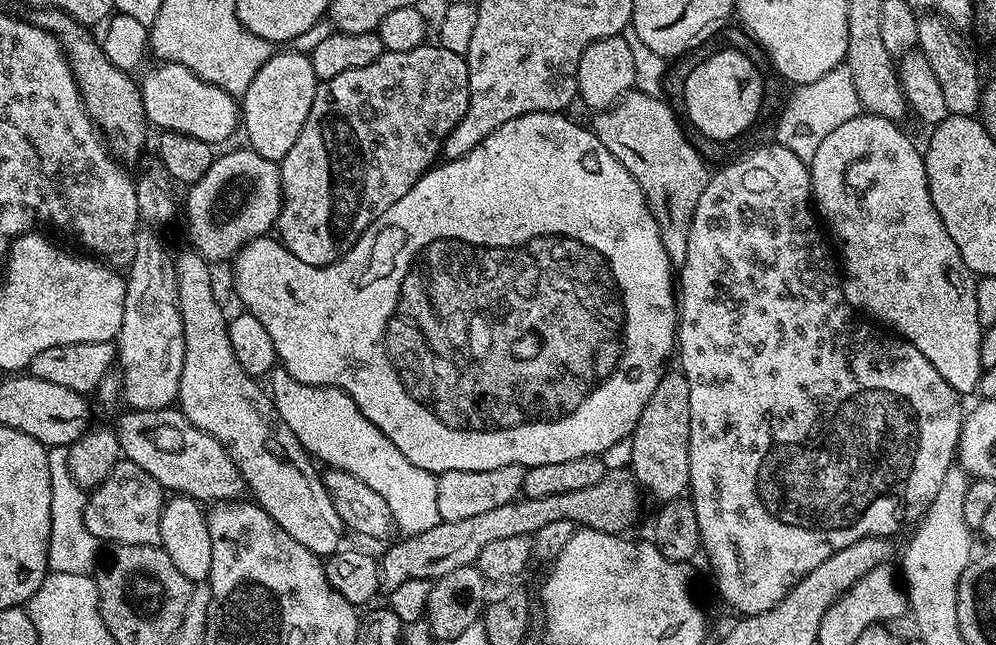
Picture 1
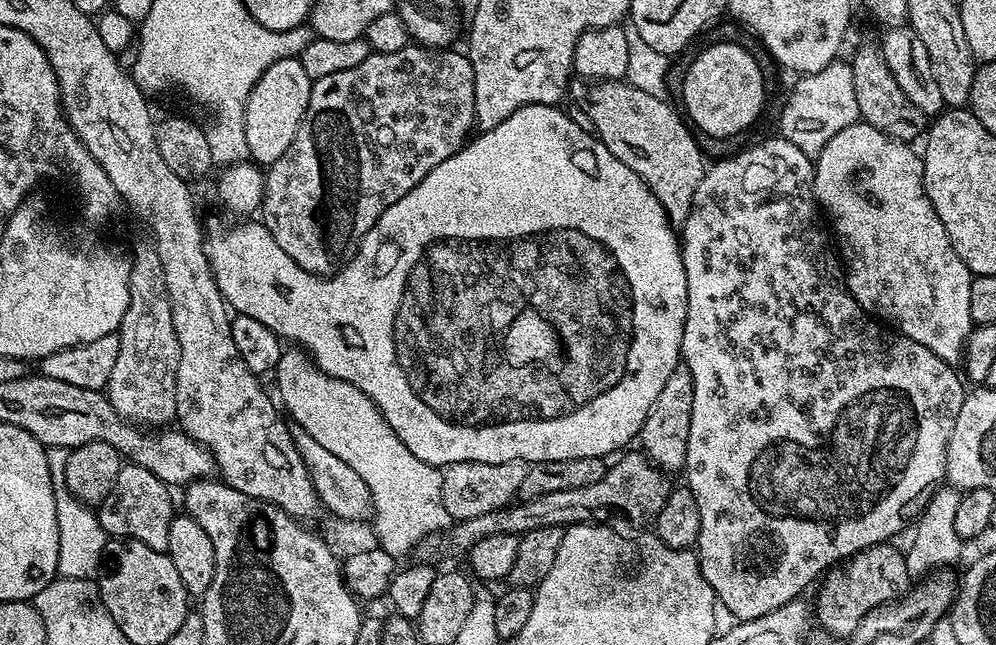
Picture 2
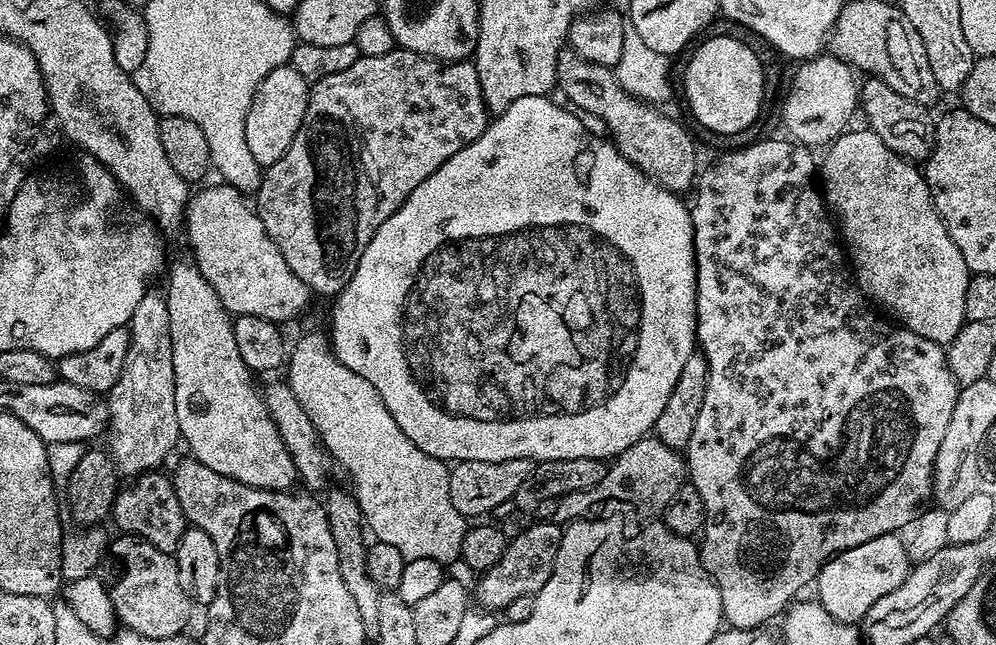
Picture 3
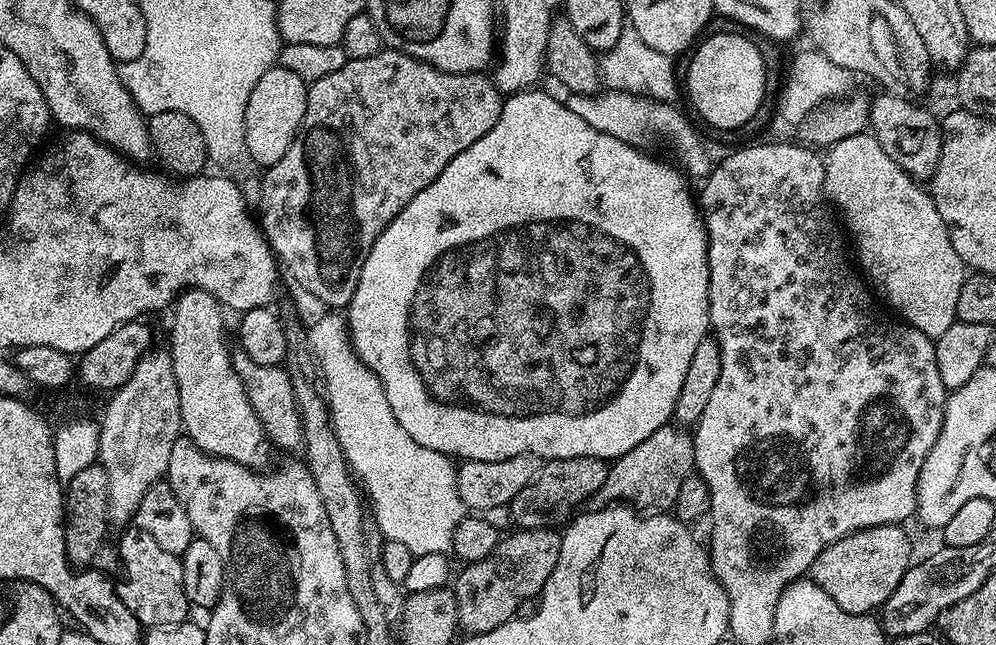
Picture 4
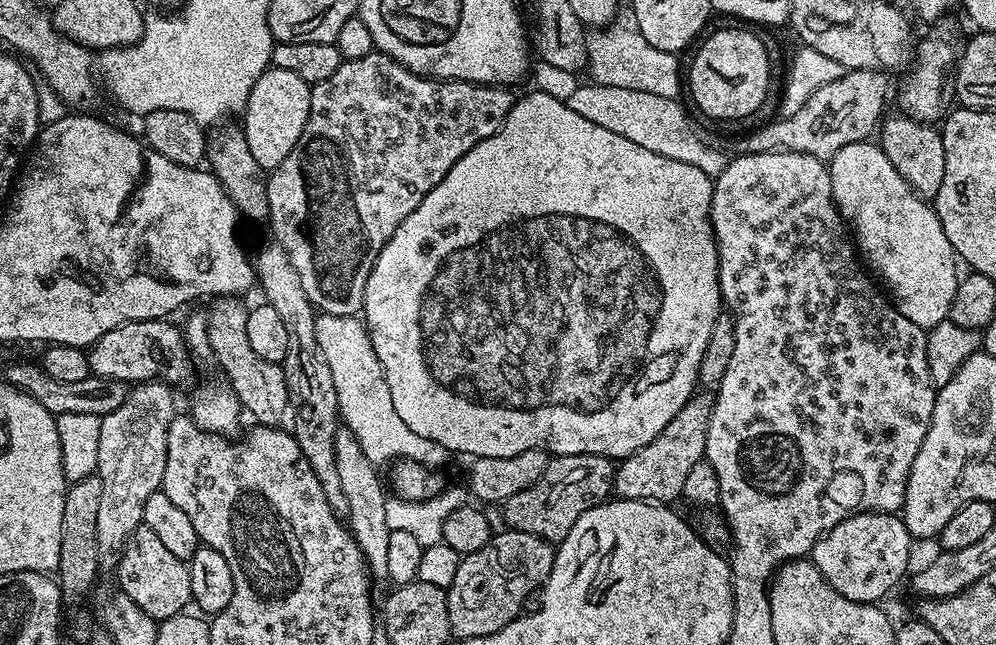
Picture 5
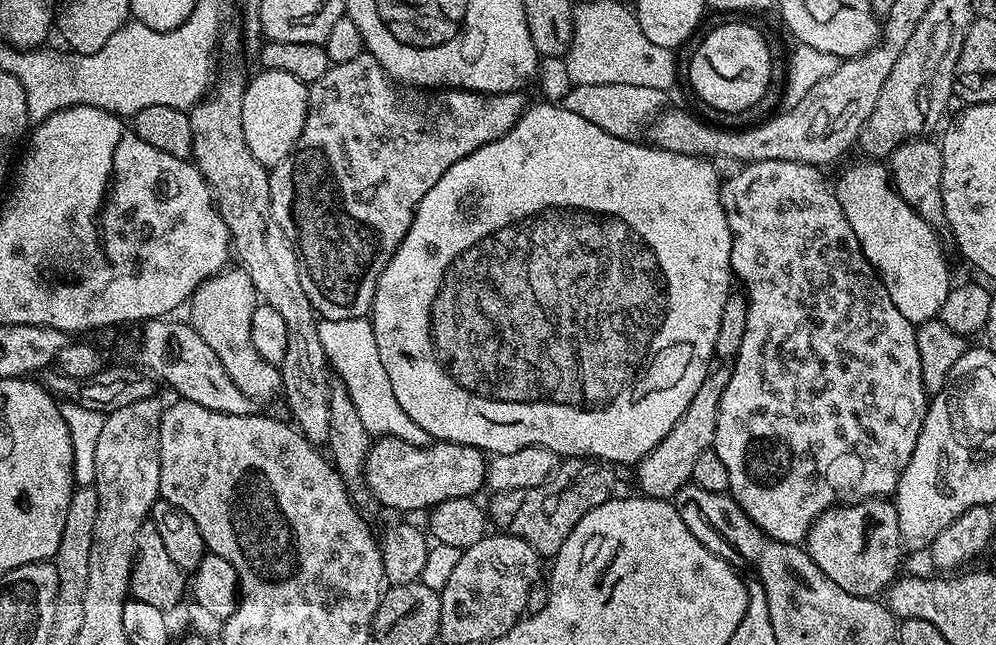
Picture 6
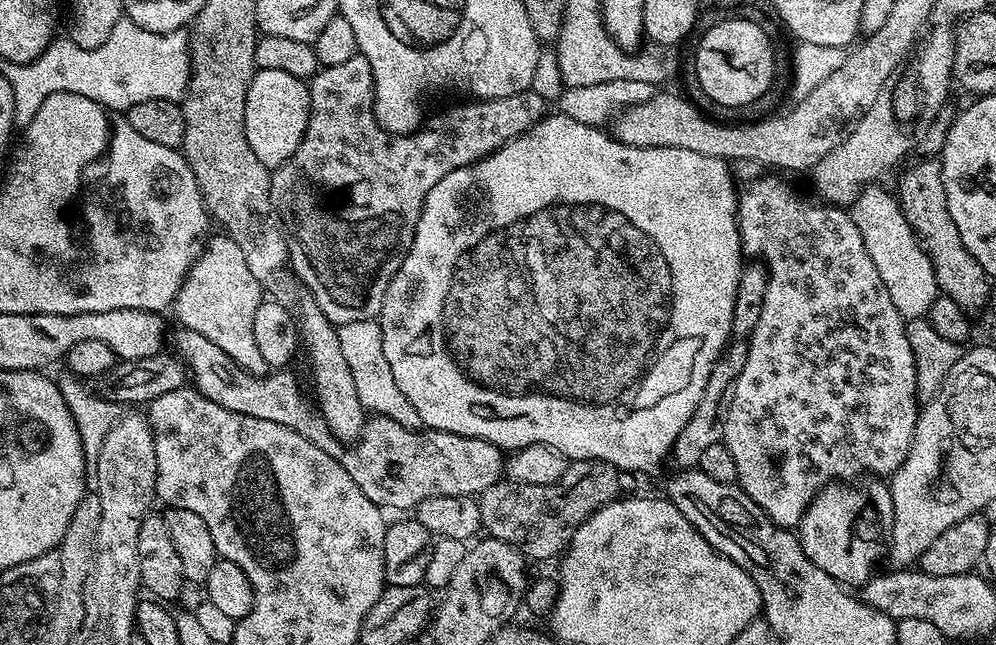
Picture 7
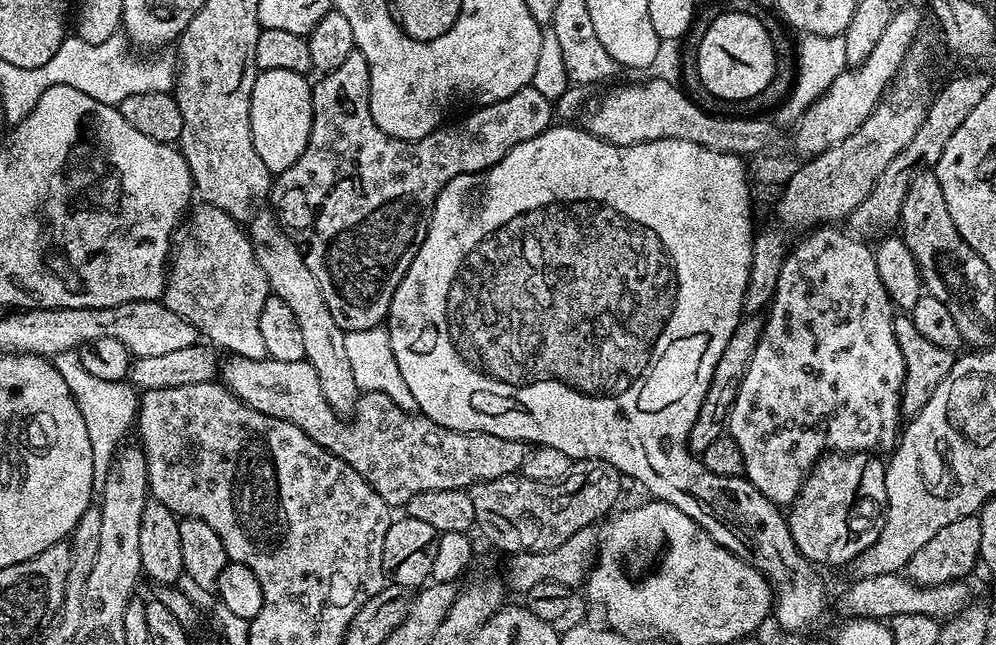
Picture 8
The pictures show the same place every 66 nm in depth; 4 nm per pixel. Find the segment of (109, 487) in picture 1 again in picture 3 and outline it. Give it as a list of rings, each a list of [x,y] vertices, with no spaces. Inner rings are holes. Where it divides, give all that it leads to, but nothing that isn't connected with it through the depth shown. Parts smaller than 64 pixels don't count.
[[[153,470],[135,477],[129,488],[121,487],[112,504],[111,519],[116,519],[121,533],[145,540],[150,546],[169,554],[175,553],[178,542],[186,527],[182,502],[178,502],[178,494],[172,485],[171,475],[163,471]]]

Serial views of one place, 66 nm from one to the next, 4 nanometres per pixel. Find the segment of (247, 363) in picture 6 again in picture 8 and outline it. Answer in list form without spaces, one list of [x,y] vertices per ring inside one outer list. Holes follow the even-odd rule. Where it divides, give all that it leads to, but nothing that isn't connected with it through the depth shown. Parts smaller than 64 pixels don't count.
[[[203,202],[197,203],[172,236],[170,267],[162,297],[165,306],[194,325],[197,333],[209,345],[220,350],[228,348],[224,350],[234,356],[263,360],[268,356],[268,351],[262,330],[258,330],[258,318],[262,318],[262,306],[269,294],[268,279],[256,261],[256,249],[252,247],[247,231],[222,210]]]

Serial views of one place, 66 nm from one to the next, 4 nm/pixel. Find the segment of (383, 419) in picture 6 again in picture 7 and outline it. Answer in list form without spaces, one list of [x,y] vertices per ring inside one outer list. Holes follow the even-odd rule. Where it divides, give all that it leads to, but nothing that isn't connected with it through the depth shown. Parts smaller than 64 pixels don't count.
[[[379,319],[363,320],[341,324],[336,329],[338,346],[342,346],[342,355],[350,366],[350,374],[354,377],[354,386],[358,389],[358,398],[369,413],[378,416],[389,416],[394,422],[400,422],[407,428],[419,429],[418,410],[398,390],[398,382],[394,382],[394,374],[390,371],[390,362],[386,362],[386,354],[382,354],[382,330]]]

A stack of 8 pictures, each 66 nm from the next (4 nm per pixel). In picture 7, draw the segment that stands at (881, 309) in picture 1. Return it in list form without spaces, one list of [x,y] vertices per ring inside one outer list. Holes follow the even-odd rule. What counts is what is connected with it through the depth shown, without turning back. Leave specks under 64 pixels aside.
[[[875,182],[861,190],[850,206],[852,221],[854,226],[858,226],[858,234],[862,234],[866,254],[870,254],[870,262],[874,262],[878,270],[878,278],[882,278],[882,286],[886,286],[886,291],[890,293],[894,310],[898,310],[905,321],[918,320],[927,317],[938,295],[934,266],[910,222],[906,222],[906,214],[900,208],[899,199],[880,186]]]

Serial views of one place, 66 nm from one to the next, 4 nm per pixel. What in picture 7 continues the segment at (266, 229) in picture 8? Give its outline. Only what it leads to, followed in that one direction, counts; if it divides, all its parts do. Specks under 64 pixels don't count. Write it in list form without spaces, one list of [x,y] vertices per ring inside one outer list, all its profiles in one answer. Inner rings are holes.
[[[310,294],[299,297],[298,312],[300,336],[303,347],[308,347],[308,362],[312,366],[312,384],[316,387],[314,403],[320,416],[326,418],[326,426],[330,426],[330,430],[343,444],[349,445],[360,439],[364,429],[366,409],[358,398],[358,389],[354,386],[350,366],[342,355],[342,346],[338,346],[337,325],[332,324],[330,318],[326,318],[326,314],[322,314],[318,302]]]

